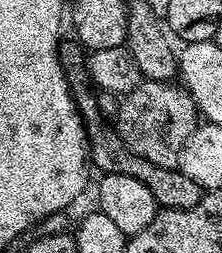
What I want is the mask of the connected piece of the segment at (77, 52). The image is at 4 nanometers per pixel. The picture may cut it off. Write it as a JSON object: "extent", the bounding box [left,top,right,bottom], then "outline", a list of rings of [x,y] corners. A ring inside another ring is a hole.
{"extent":[58,39,204,209],"outline":[[[77,39],[69,40],[59,40],[58,58],[60,59],[60,67],[66,76],[70,94],[86,128],[86,138],[90,140],[90,165],[93,168],[98,168],[97,172],[102,175],[108,173],[112,175],[132,175],[132,179],[140,179],[140,183],[144,183],[144,187],[148,187],[148,191],[152,191],[152,199],[156,199],[156,203],[162,209],[196,207],[196,203],[200,203],[204,192],[200,187],[200,183],[188,179],[188,175],[184,175],[177,167],[165,169],[156,163],[148,163],[148,159],[135,157],[133,151],[124,143],[124,139],[120,139],[117,128],[111,122],[110,125],[106,122],[105,115],[98,110],[100,93],[90,77],[87,50],[82,48]]]}

